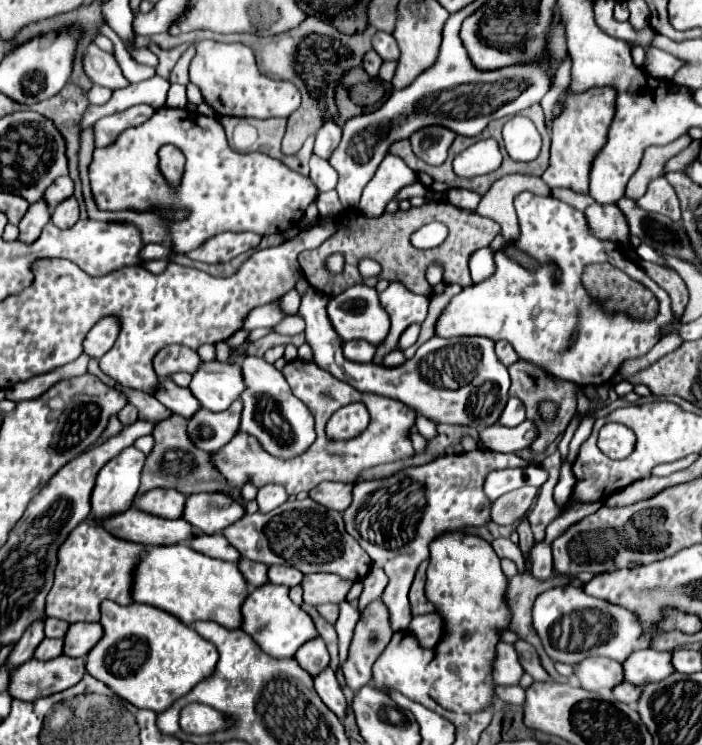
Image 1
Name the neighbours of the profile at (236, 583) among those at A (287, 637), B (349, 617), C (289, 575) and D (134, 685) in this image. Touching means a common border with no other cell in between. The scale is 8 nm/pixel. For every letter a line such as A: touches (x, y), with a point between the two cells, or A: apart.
A: touches (240, 610)
B: apart
C: apart
D: touches (164, 611)

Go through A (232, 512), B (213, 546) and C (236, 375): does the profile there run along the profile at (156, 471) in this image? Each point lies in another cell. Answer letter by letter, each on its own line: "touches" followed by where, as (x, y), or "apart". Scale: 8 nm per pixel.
A: touches (214, 492)
B: apart
C: apart

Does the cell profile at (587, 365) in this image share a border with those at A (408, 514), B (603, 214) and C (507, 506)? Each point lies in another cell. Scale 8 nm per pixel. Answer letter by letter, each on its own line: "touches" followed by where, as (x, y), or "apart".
A: apart
B: touches (591, 228)
C: apart

